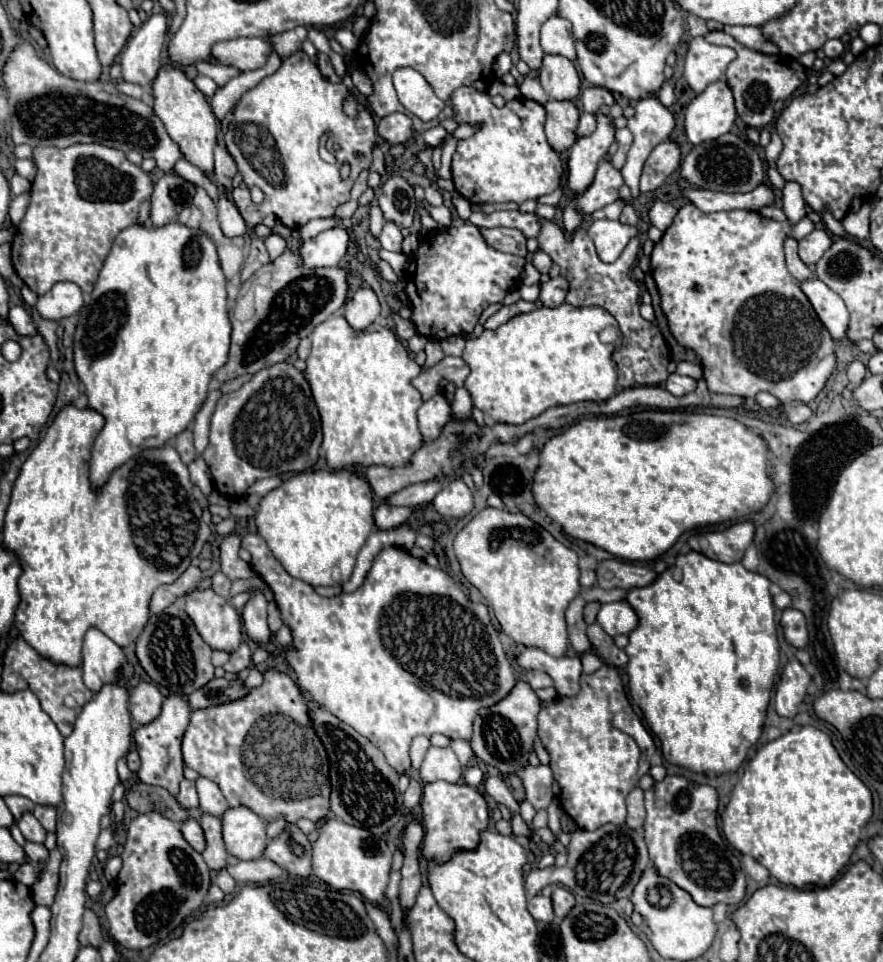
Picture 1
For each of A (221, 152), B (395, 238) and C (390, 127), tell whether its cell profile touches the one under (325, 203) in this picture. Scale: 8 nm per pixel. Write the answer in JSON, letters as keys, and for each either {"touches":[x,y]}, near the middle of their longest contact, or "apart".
{"A":{"touches":[231,155]},"B":"apart","C":{"touches":[375,129]}}

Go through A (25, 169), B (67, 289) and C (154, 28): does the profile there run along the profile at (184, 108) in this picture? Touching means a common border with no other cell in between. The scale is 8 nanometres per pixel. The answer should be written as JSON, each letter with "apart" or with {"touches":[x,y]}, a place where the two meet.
{"A":"apart","B":"apart","C":{"touches":[156,73]}}

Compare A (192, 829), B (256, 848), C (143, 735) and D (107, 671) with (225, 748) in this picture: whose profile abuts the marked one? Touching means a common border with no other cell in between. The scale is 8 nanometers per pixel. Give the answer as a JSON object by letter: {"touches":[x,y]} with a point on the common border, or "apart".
{"A":"apart","B":{"touches":[251,810]},"C":{"touches":[182,738]},"D":"apart"}

